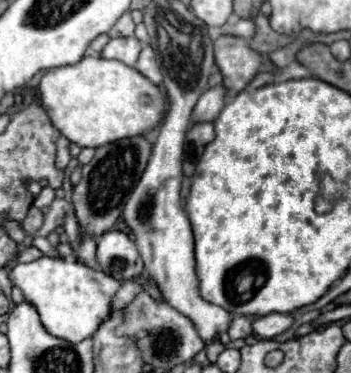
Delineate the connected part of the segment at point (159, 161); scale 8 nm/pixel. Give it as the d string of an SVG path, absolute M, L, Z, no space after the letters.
M164 79L166 95L168 95L168 111L160 127L158 141L152 149L152 157L148 167L130 195L124 207L124 221L136 235L138 251L144 259L144 269L156 279L158 289L164 293L166 301L190 317L200 333L200 337L208 343L214 335L220 335L230 325L230 313L222 307L208 303L200 297L200 281L196 275L194 261L194 237L190 229L190 221L186 211L180 205L180 183L182 183L182 145L186 139L186 131L190 125L190 113L198 101L198 97L206 91L206 81L200 81L200 89L186 91L174 79Z

